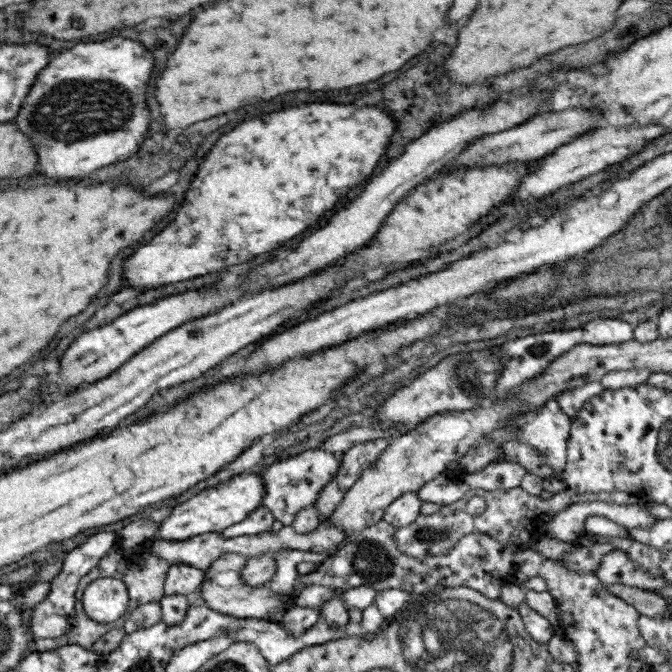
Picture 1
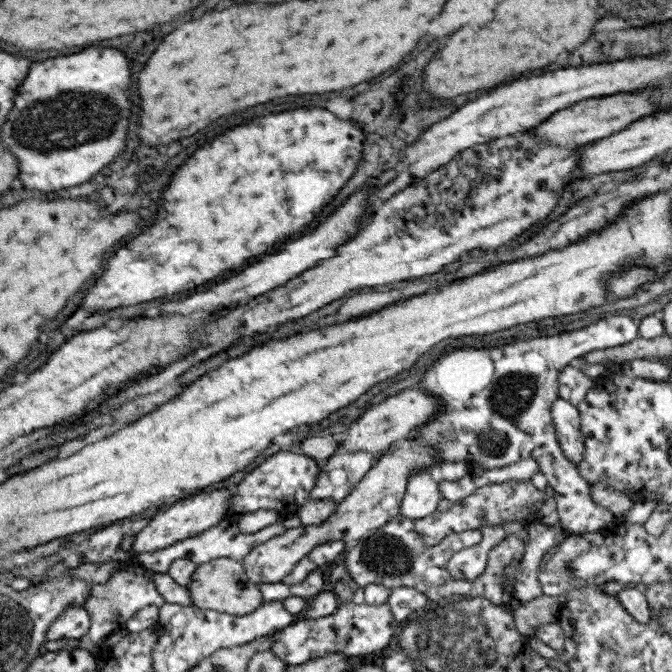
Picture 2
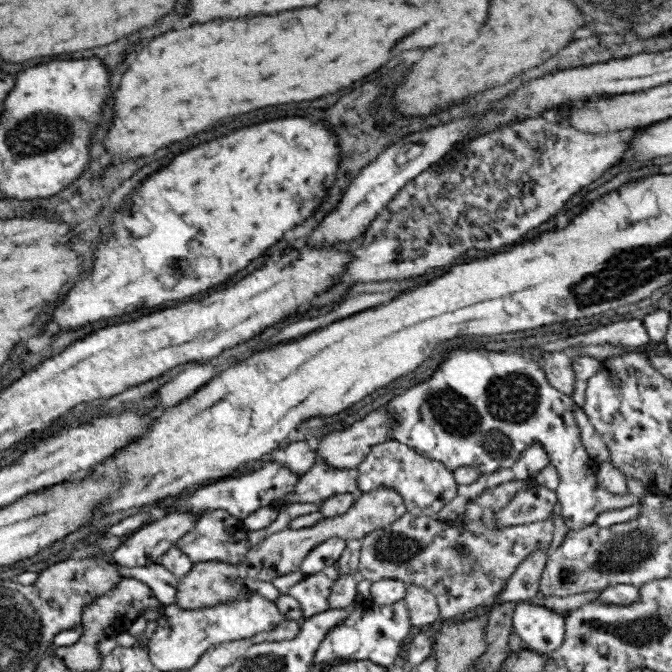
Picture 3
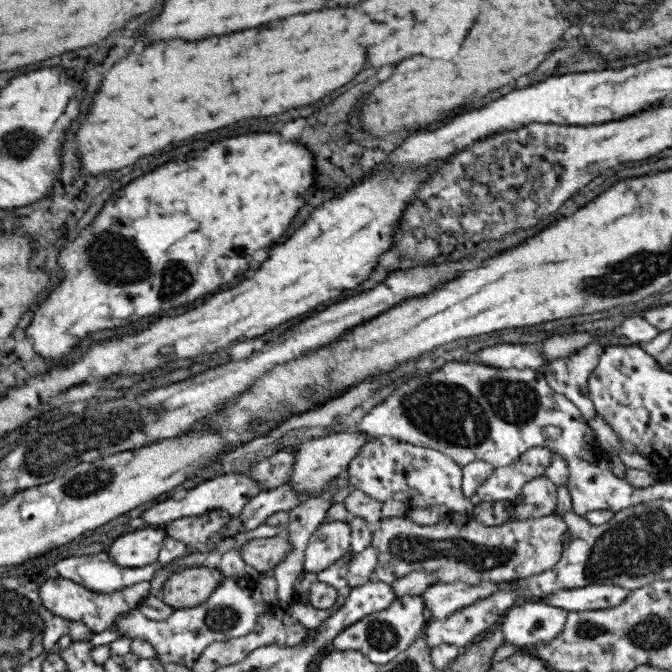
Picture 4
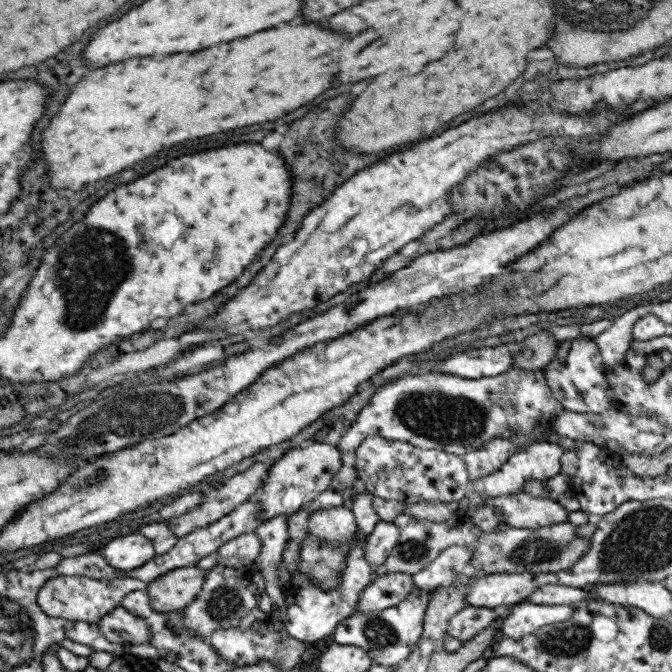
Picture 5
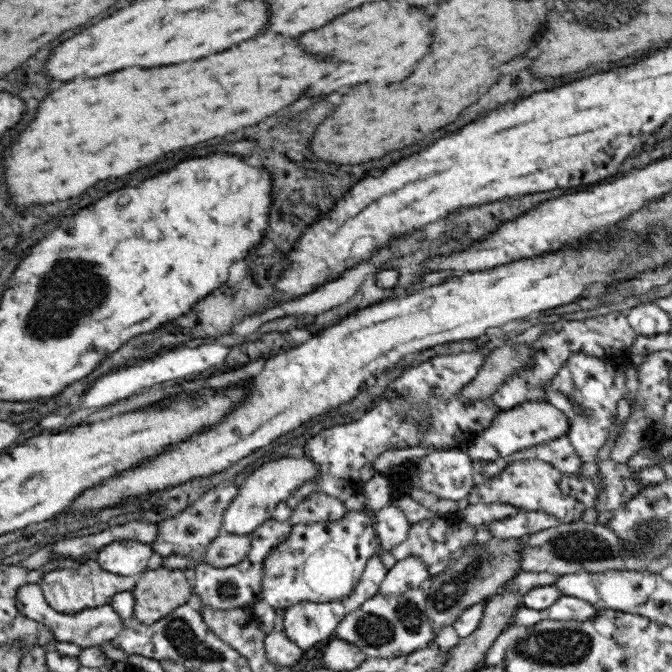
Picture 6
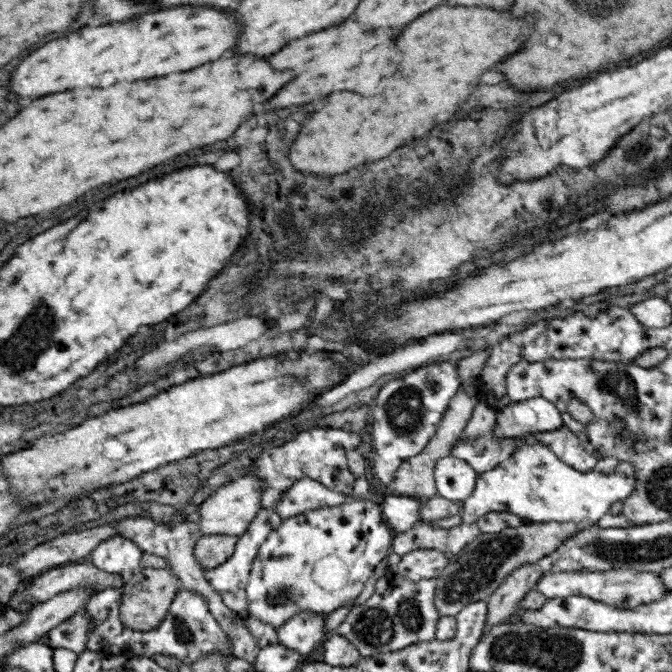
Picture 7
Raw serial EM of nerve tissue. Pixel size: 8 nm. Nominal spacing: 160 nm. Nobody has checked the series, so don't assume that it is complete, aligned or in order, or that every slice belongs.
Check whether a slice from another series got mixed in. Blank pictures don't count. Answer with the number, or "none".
none

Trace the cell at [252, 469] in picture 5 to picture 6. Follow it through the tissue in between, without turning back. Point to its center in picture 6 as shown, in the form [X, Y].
[186, 534]

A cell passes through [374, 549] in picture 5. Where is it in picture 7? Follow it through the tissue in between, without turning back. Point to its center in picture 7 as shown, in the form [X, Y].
[399, 512]

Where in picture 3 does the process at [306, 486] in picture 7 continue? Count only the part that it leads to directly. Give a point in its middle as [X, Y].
[326, 554]

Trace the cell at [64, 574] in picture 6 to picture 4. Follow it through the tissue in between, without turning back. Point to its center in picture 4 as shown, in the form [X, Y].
[97, 611]

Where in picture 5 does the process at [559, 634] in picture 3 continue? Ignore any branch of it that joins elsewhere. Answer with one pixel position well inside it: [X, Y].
[524, 618]

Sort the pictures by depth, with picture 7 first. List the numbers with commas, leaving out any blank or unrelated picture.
7, 6, 5, 4, 3, 2, 1

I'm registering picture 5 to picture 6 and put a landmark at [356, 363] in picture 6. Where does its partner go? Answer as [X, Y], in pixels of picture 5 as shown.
[356, 363]

